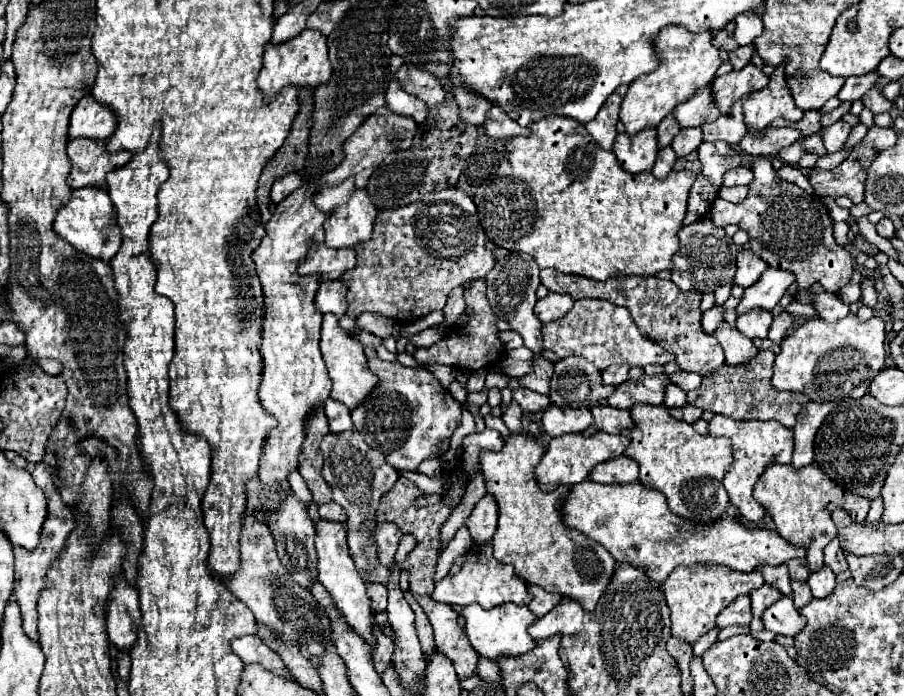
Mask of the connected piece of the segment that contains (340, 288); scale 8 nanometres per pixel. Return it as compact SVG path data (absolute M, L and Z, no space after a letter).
M320 280L320 288L314 300L320 314L334 314L342 318L346 314L346 286L340 280Z

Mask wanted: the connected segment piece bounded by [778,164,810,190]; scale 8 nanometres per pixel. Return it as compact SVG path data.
M784 164L782 168L778 168L778 176L780 176L782 180L788 180L788 182L792 182L792 184L798 184L798 186L804 188L804 190L810 190L808 178L806 178L806 174L804 174L798 166Z

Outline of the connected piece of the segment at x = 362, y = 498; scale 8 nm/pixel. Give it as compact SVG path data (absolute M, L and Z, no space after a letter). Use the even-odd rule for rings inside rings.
M346 430L340 434L326 434L322 444L324 452L324 470L322 476L332 486L334 502L338 502L346 512L346 528L348 528L348 546L350 556L356 562L356 568L364 582L380 582L386 584L390 570L378 562L376 544L368 538L368 532L376 526L376 508L382 494L386 494L394 482L398 480L398 472L386 464L382 452L370 448L356 430Z

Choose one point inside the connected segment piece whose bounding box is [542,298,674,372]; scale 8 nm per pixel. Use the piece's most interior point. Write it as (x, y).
(603, 333)

